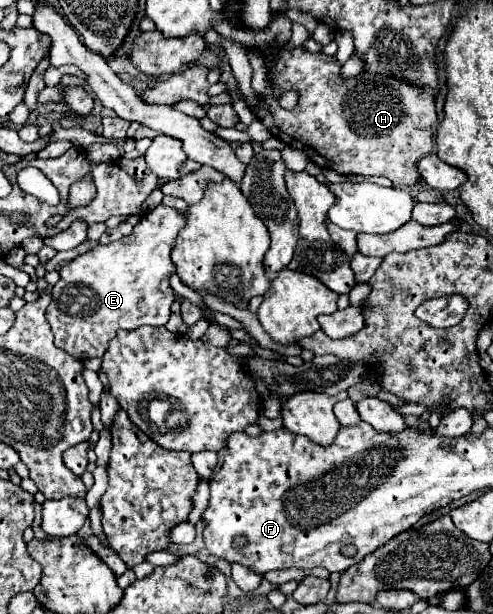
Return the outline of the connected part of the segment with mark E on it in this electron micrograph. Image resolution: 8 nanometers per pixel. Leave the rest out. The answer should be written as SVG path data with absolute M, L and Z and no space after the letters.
M157 205L153 211L141 215L139 223L133 227L133 233L123 241L115 241L109 245L97 245L87 253L81 253L69 265L61 267L59 283L53 287L51 303L47 307L47 321L51 323L55 345L75 359L89 359L89 357L103 357L111 339L119 329L137 329L143 325L165 325L171 317L171 305L177 299L175 291L169 285L171 275L175 273L175 263L171 261L169 253L175 245L177 233L185 227L187 215L173 207Z

